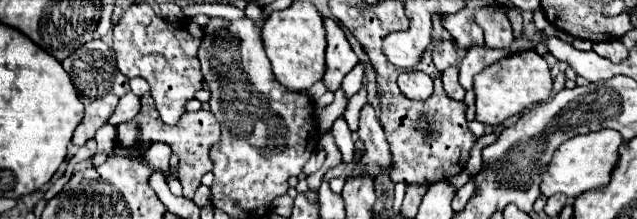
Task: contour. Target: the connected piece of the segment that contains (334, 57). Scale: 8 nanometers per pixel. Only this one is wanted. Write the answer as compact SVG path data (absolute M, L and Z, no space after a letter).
M325 17L325 31L327 31L327 71L323 75L323 83L327 91L335 93L341 87L343 77L357 65L357 55L353 53L343 27L331 19Z

